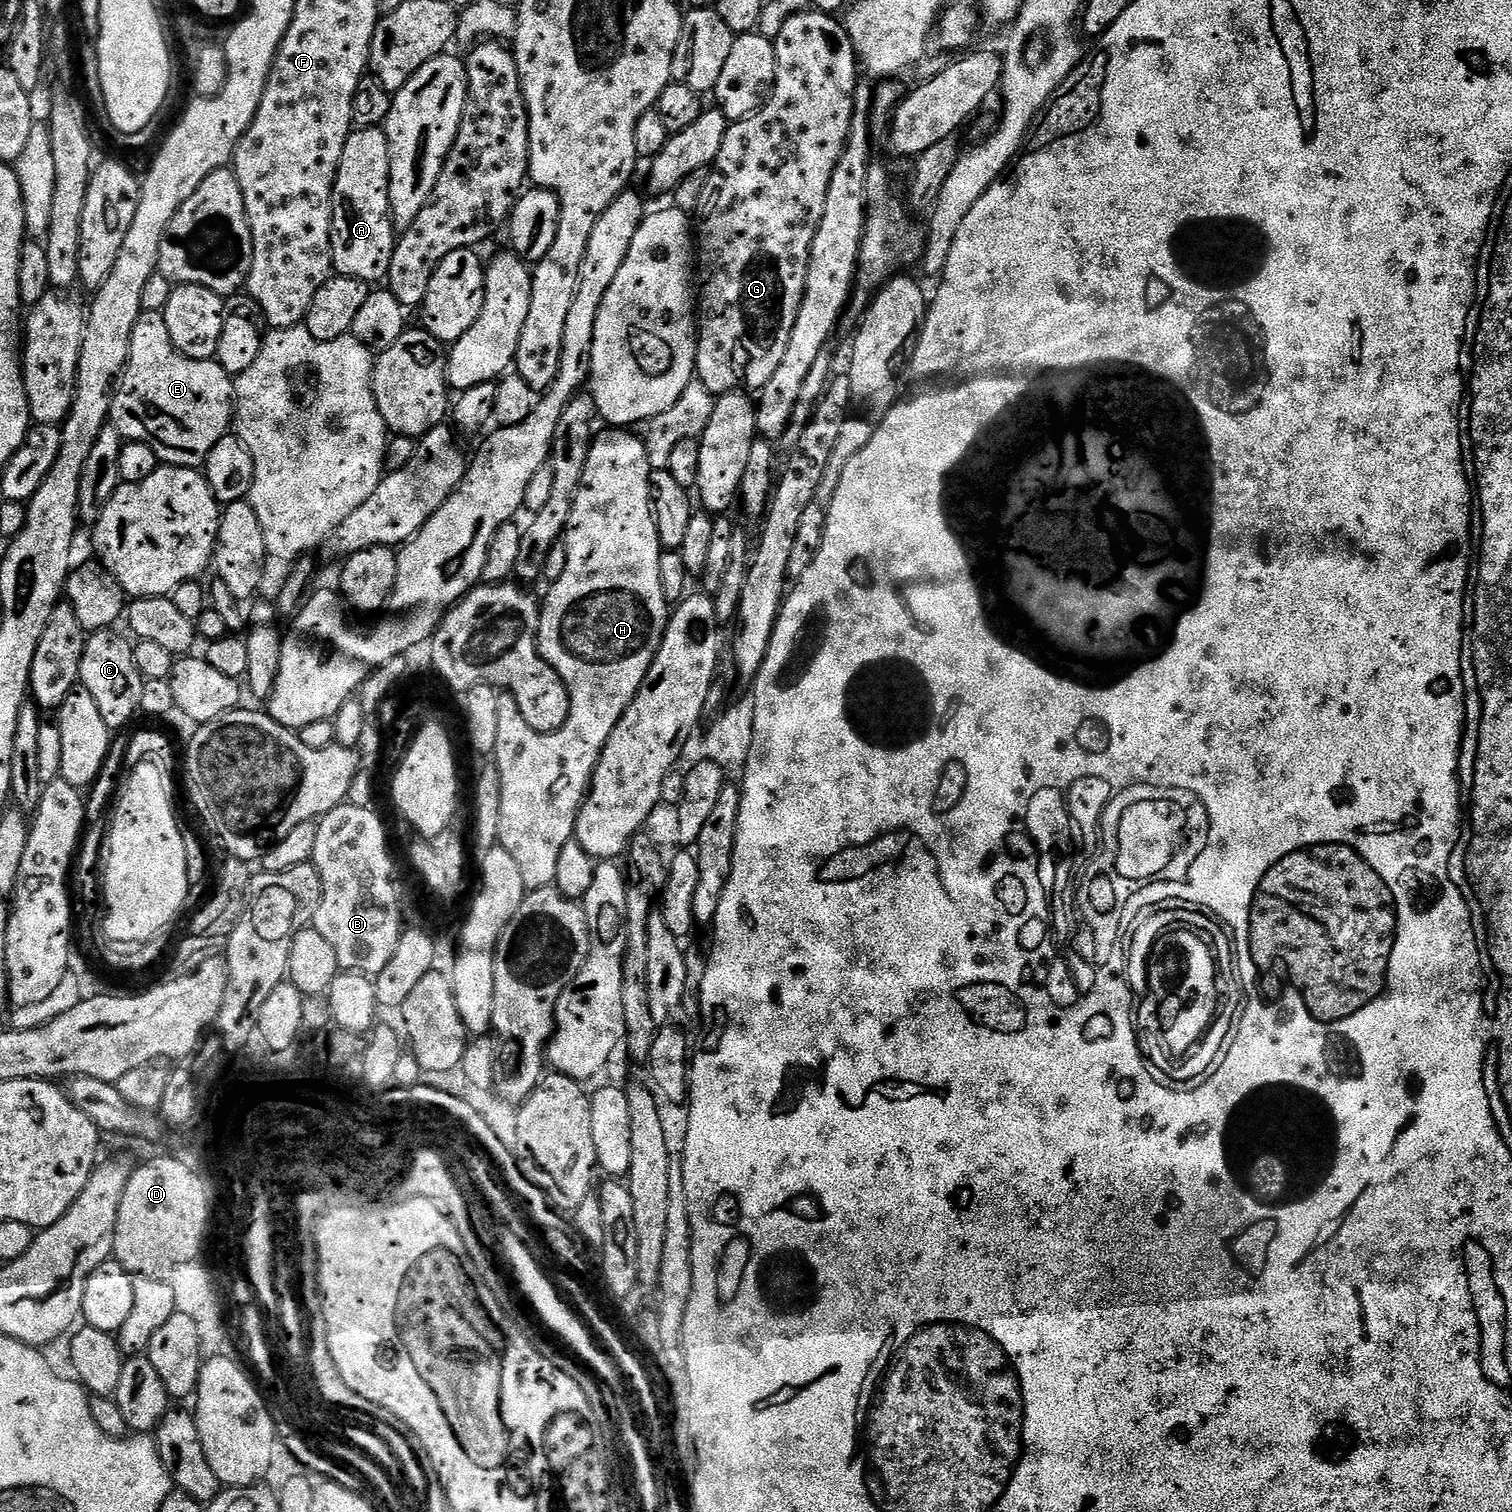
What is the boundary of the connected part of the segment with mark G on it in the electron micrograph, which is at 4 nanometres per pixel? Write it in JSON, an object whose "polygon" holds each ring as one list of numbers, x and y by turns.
{"polygon":[[807,10,794,14,785,25,782,26,781,33,775,38,776,45,776,83,772,86,772,91,763,106,759,108,752,116,747,116,745,120,738,120,729,123,726,130,726,138,722,138,722,150,718,150,718,158,714,167,708,172,708,181,704,183,702,190,702,198,698,202,695,215,700,216,700,221,694,224,694,244,698,249,698,335,696,338,696,376,699,383,706,386,706,390,710,390,713,394,727,394,729,392,739,392,743,390,748,394,759,393,760,389,766,386,766,382,770,382,770,378,774,378,774,370,778,370,778,365,782,363,782,358,786,354,786,346,790,346,790,330,794,330,794,322,798,318,798,310,802,306,802,298,806,290,806,274,808,273,808,259,810,258,810,250,814,242,814,234,818,230,818,222,822,222,822,206,826,202,826,190,830,190,830,174,834,174,834,166,838,166,838,158,842,156,842,150,848,141,850,134,850,126,852,125,853,104,856,101,856,86,858,77,856,77,856,68,858,72,858,61,856,51,848,37,848,30,843,23,837,19,835,15,818,12,815,10]]}

